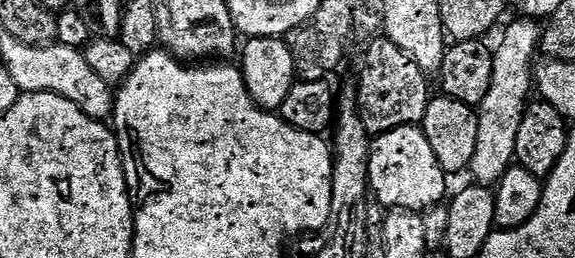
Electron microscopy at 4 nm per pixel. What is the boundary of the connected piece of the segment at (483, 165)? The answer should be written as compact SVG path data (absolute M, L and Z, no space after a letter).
M521 17L506 27L498 47L493 48L494 68L492 69L492 85L484 101L479 103L478 140L476 153L472 153L469 174L474 174L473 182L478 185L494 185L504 177L504 173L515 162L516 133L520 129L520 121L524 117L532 96L532 72L536 66L534 51L540 47L540 27L533 18Z

